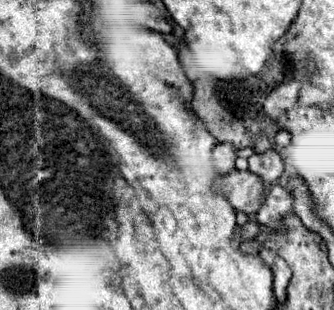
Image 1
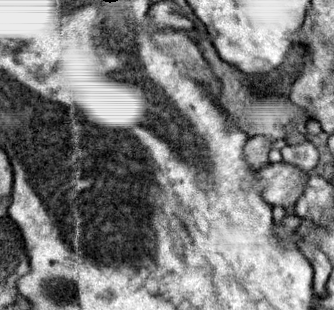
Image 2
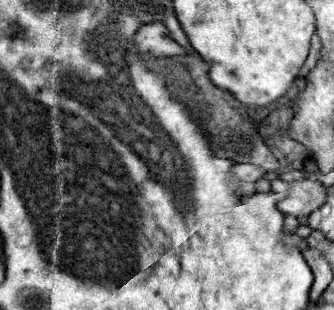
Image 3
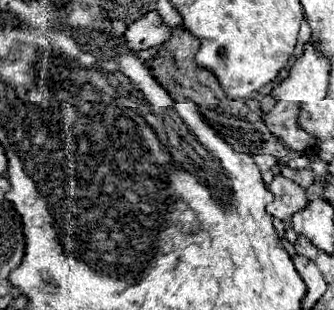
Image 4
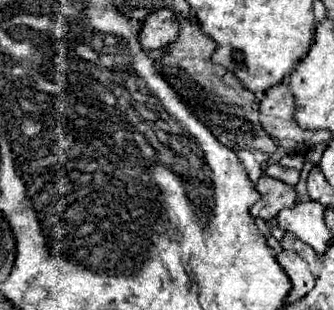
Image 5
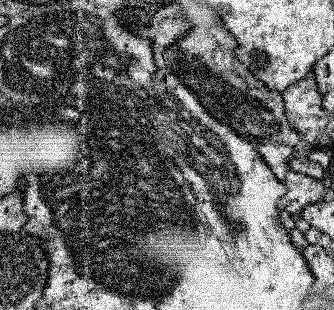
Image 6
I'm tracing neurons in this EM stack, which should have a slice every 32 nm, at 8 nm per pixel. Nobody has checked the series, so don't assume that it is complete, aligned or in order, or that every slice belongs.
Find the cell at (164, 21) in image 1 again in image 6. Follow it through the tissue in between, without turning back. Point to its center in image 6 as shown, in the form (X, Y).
(169, 24)

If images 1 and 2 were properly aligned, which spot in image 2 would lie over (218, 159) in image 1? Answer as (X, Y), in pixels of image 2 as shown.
(249, 155)

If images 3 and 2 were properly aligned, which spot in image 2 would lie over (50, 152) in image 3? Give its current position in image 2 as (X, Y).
(66, 144)

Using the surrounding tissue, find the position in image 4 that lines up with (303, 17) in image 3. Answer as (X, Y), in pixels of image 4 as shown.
(293, 6)

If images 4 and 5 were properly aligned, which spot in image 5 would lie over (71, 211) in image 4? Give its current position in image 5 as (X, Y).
(60, 210)

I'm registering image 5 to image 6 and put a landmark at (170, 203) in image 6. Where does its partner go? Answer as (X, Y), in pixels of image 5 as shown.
(140, 178)

